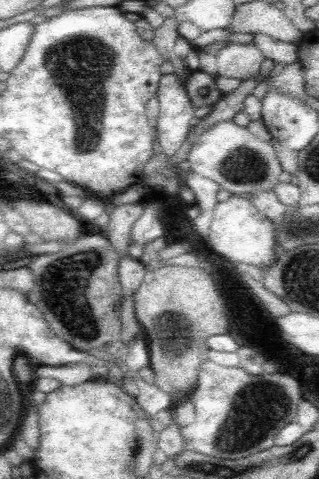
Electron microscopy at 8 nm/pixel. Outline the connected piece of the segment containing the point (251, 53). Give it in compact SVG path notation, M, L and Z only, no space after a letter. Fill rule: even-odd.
M230 43L216 57L219 76L239 79L241 82L252 79L258 84L267 79L260 75L265 57L255 45Z

